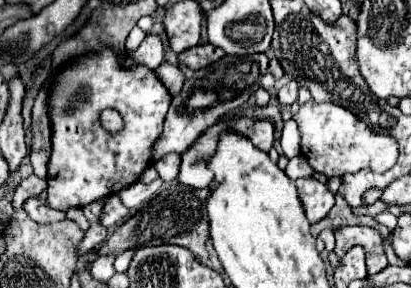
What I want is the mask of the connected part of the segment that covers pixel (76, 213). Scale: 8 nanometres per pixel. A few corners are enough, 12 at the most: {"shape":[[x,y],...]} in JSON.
{"shape":[[81,208],[67,210],[71,218],[83,232],[89,228],[89,220],[83,216]]}

